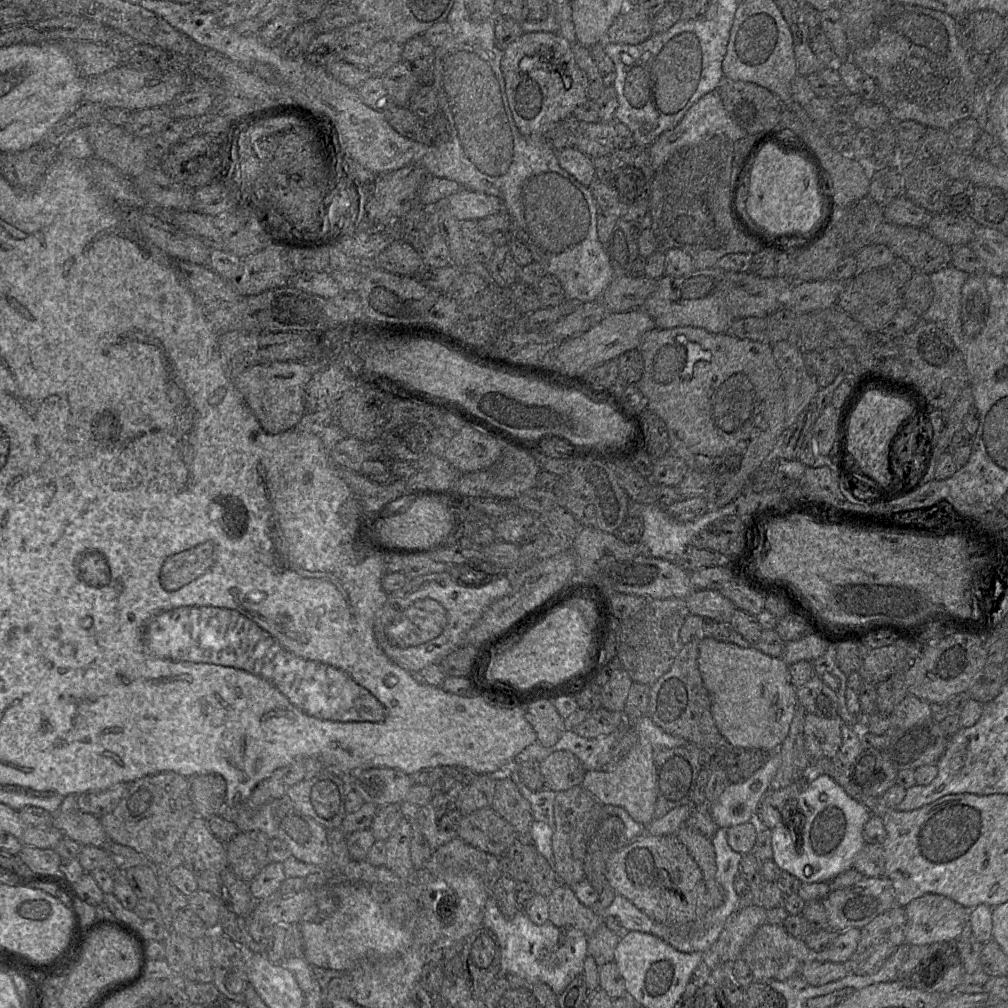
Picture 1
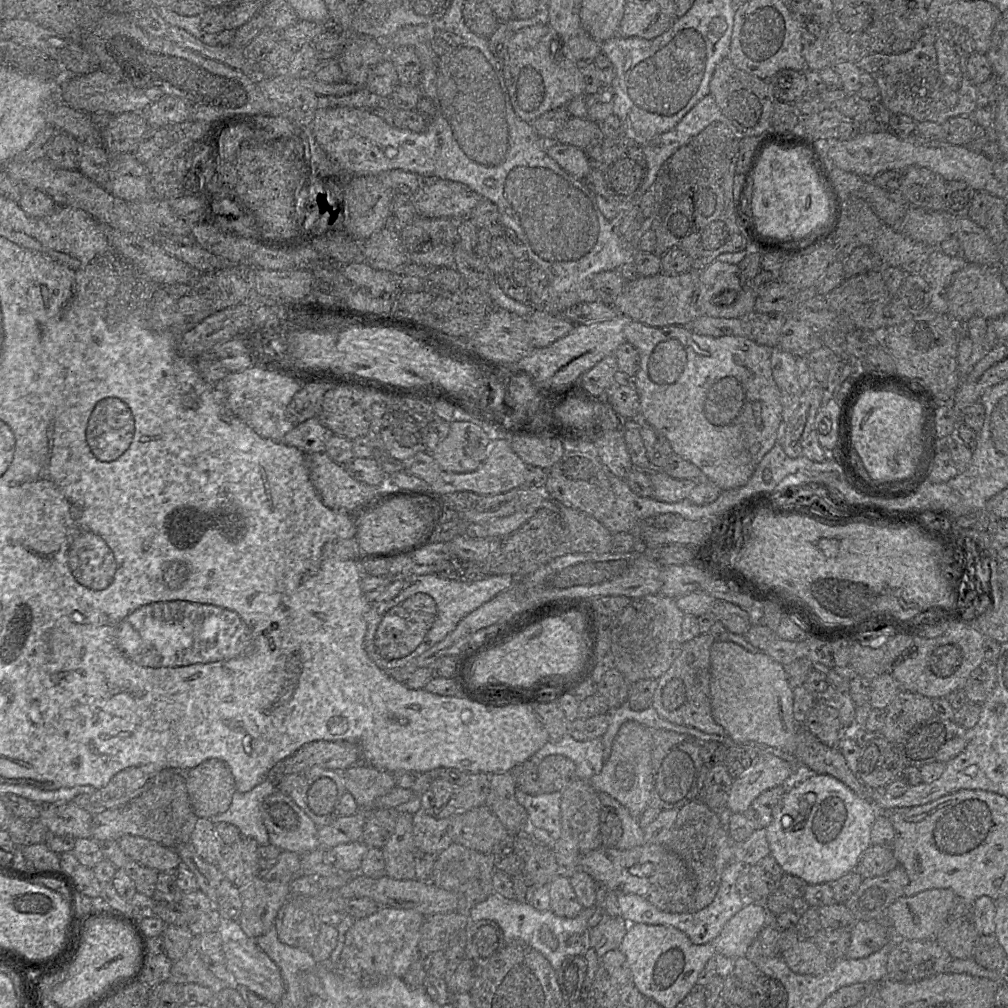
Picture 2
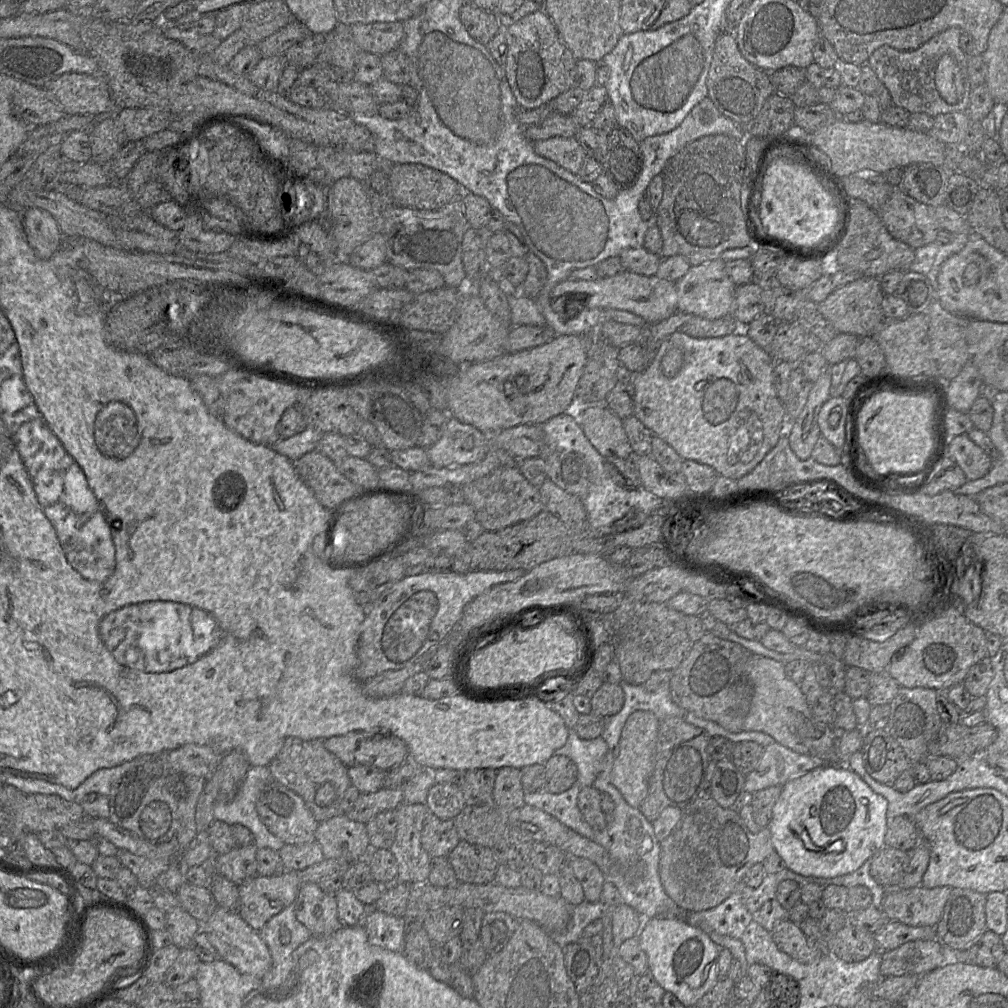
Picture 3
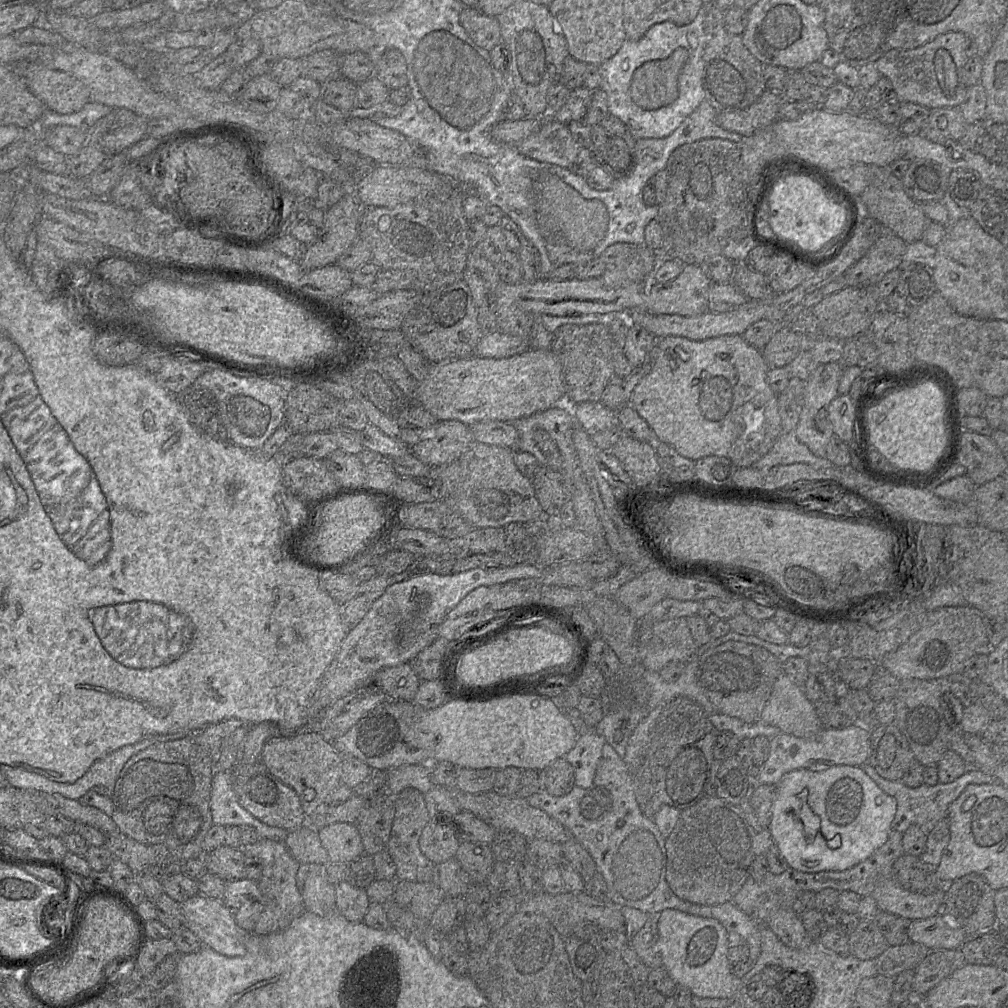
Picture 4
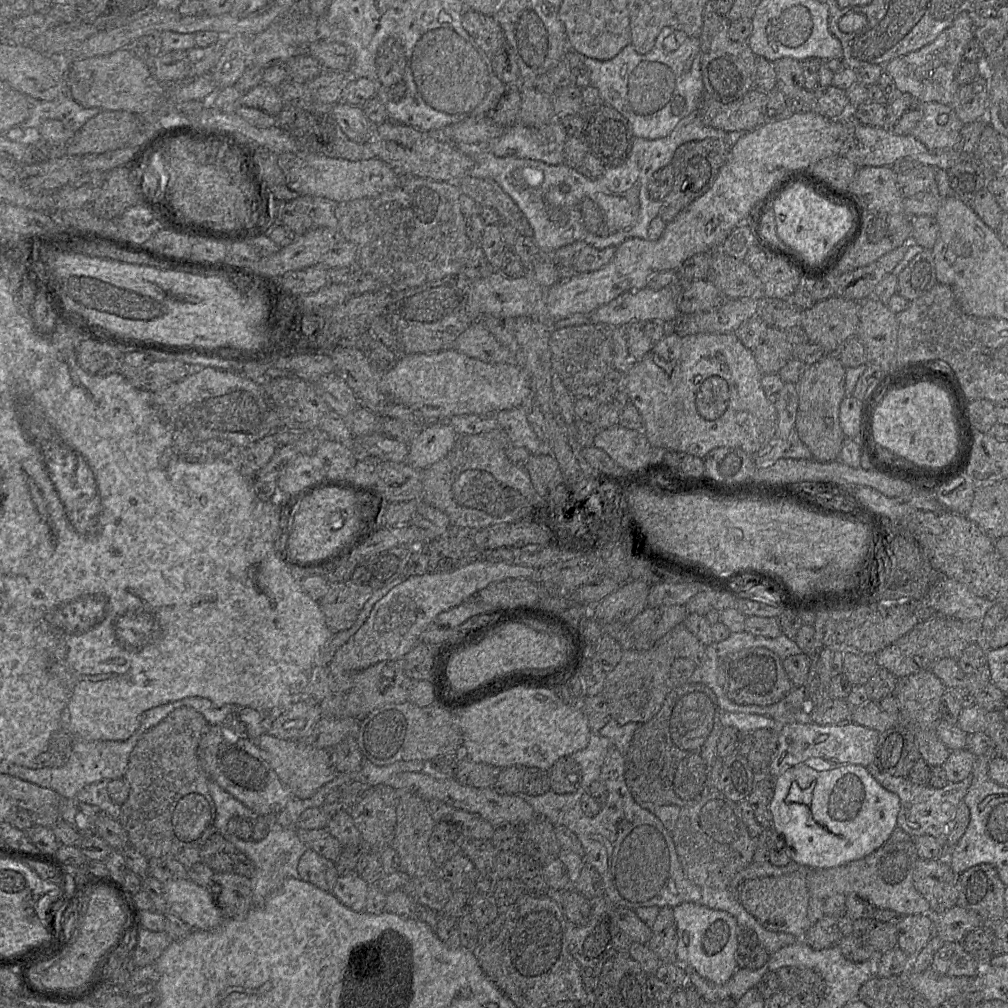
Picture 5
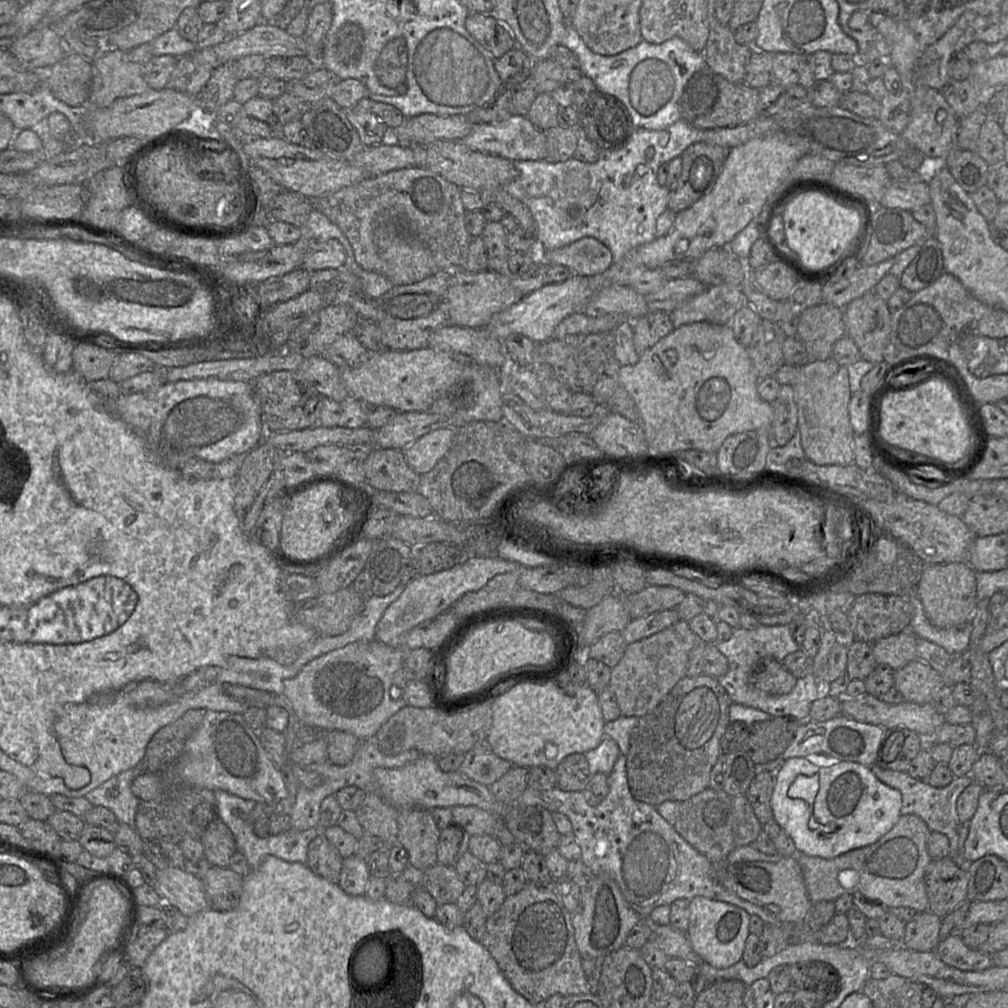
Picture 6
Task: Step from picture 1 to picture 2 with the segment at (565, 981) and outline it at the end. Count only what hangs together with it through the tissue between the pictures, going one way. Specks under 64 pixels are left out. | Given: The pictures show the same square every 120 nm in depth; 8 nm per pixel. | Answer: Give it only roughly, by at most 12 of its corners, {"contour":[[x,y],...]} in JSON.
{"contour":[[495,893],[468,911],[493,920],[505,943],[524,942],[557,973],[589,949],[594,908],[574,918]]}

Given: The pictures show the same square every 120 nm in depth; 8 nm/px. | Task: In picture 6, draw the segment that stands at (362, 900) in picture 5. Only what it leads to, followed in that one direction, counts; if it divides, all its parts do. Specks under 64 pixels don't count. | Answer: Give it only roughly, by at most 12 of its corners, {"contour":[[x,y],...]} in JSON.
{"contour":[[343,859],[337,884],[348,895],[366,893],[367,861]]}

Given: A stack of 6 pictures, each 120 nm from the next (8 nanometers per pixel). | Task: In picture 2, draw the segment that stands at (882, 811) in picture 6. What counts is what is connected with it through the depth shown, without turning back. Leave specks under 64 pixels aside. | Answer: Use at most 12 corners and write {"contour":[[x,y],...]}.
{"contour":[[809,774],[773,809],[770,855],[809,885],[855,871],[878,810]]}

